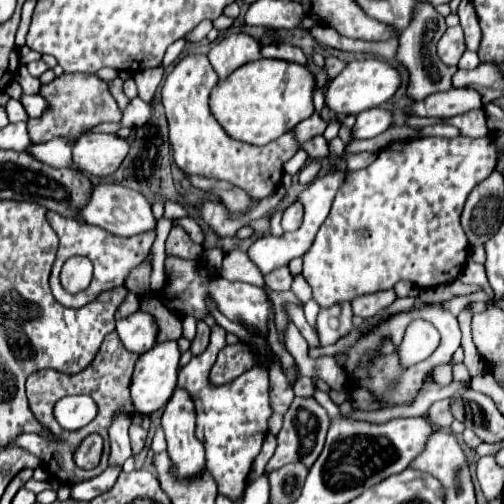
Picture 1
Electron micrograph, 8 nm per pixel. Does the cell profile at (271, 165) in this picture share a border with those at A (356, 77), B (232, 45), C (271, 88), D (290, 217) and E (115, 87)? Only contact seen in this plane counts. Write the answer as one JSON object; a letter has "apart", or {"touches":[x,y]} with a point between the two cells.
{"A":"apart","B":{"touches":[211,65]},"C":{"touches":[229,134]},"D":"apart","E":"apart"}

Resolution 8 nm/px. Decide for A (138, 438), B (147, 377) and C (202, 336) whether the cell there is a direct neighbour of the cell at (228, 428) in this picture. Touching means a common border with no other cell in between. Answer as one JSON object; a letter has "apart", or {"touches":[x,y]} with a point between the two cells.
{"A":"apart","B":{"touches":[177,379]},"C":{"touches":[203,351]}}

